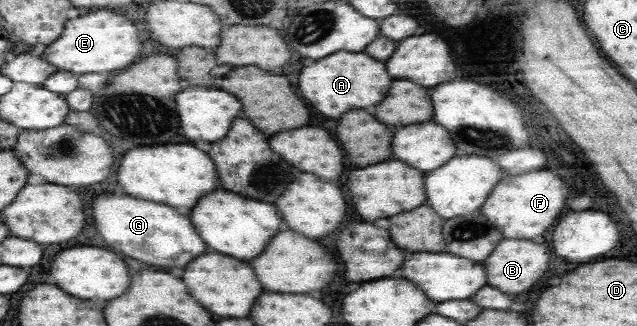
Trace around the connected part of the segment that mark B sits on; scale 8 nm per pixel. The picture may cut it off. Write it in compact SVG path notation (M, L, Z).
M504 238L492 256L484 262L484 268L488 268L488 284L506 292L506 294L520 294L528 292L530 286L534 286L548 270L550 264L550 248L546 244L536 244L532 240L508 240Z

